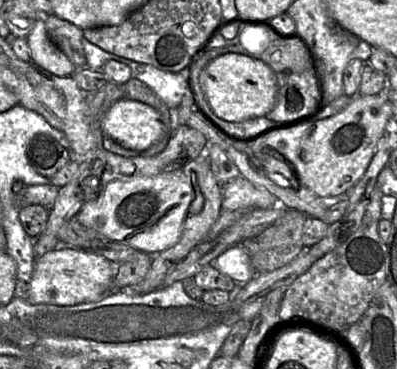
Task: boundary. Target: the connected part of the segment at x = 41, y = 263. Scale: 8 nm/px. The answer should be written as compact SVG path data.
M71 247L56 248L35 259L27 300L33 304L60 306L97 302L111 292L116 266L92 251Z

